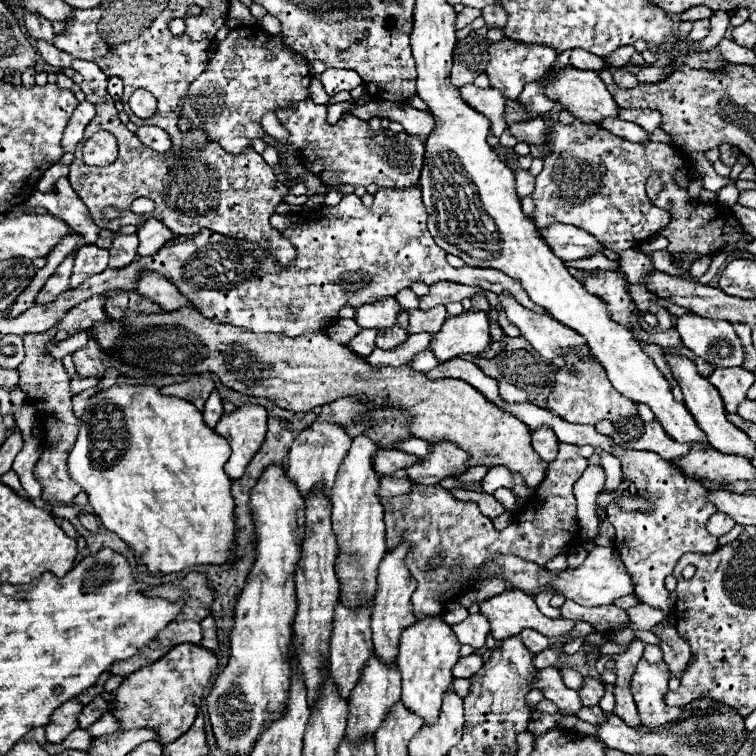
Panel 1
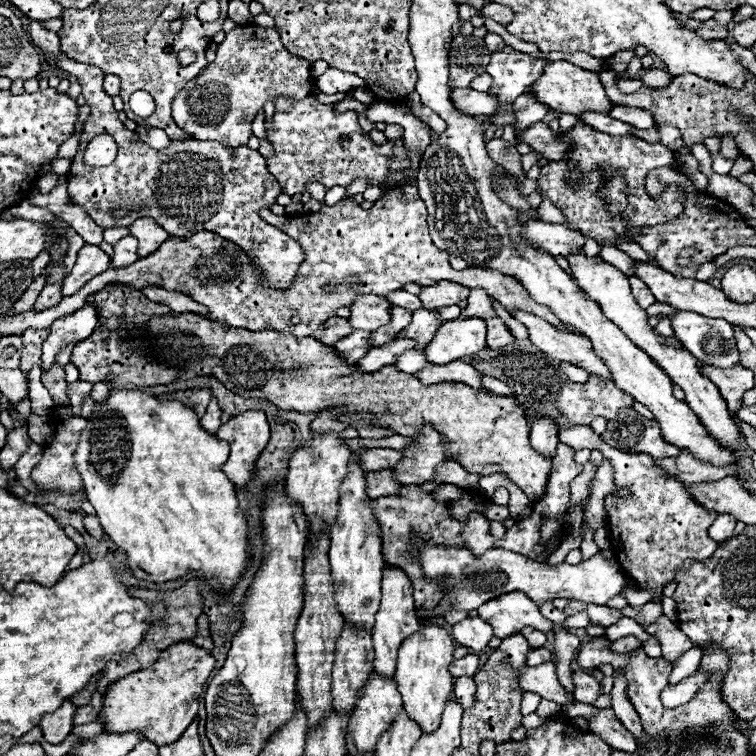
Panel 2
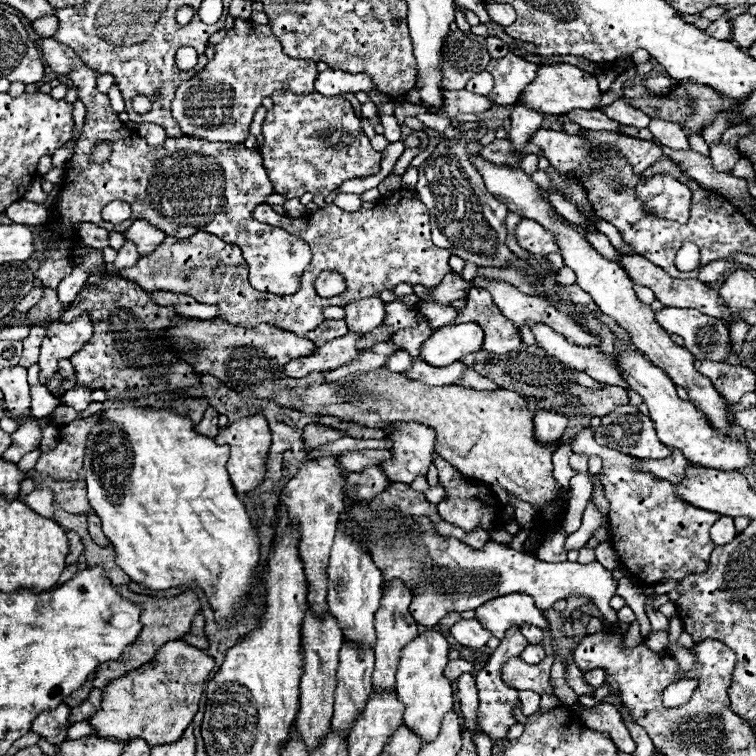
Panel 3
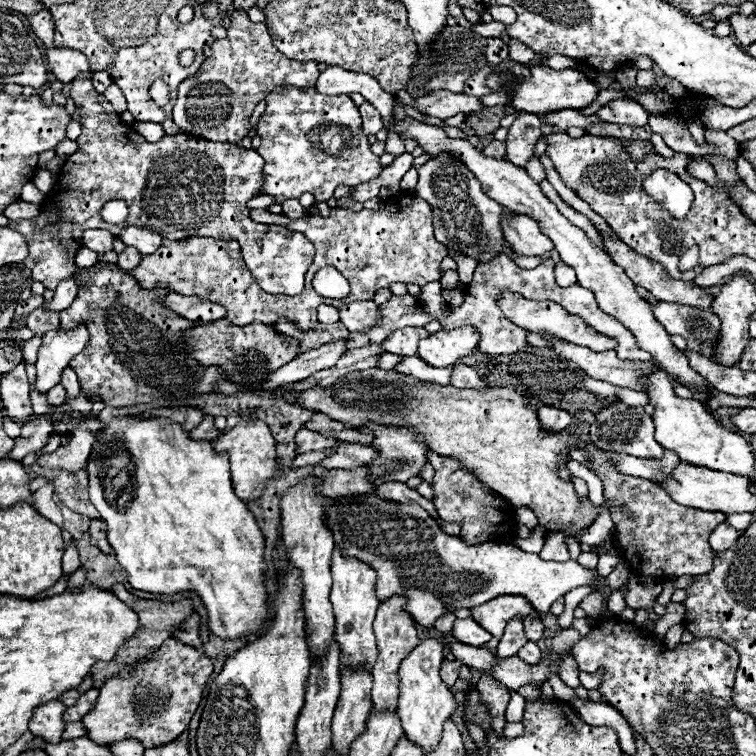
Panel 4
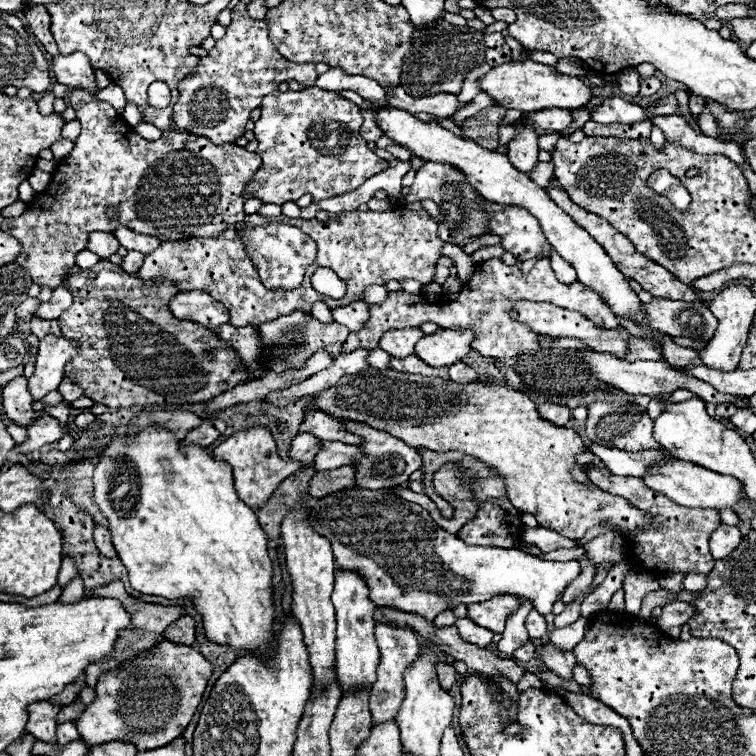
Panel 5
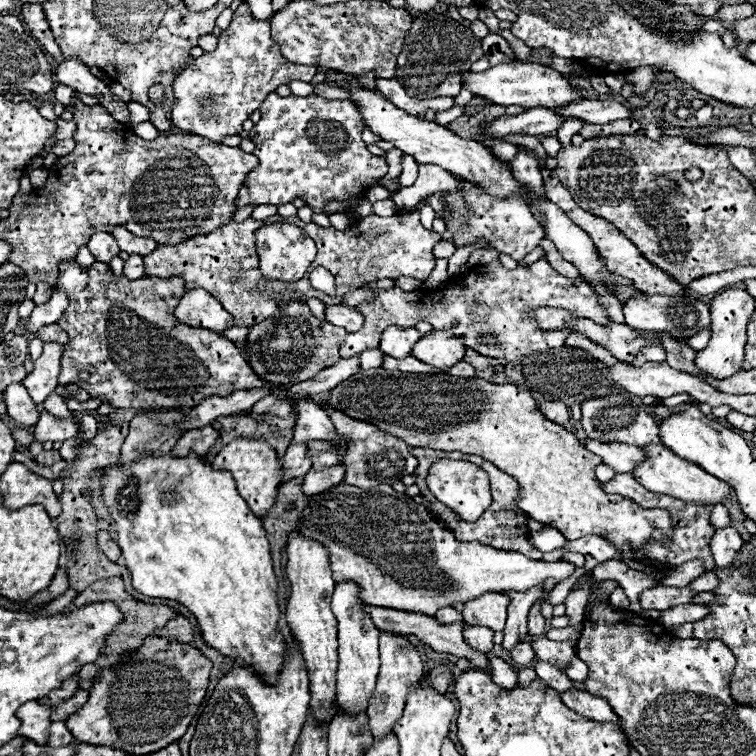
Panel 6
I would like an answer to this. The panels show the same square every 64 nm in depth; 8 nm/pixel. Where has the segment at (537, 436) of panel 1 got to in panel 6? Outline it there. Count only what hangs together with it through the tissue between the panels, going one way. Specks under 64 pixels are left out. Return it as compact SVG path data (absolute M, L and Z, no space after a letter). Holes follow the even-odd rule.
M554 400L554 402L542 402L540 404L540 412L548 420L552 420L552 422L556 422L560 426L566 426L570 422L570 410L568 410L568 406L564 402L558 402L558 400Z

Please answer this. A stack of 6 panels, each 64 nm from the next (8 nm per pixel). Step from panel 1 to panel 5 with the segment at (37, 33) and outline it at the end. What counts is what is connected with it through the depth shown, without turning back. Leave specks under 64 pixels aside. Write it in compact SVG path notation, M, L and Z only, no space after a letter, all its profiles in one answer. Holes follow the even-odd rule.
M74 52L70 56L56 56L52 60L52 70L54 70L56 82L68 88L84 88L88 92L100 90L94 78L94 70L82 52Z

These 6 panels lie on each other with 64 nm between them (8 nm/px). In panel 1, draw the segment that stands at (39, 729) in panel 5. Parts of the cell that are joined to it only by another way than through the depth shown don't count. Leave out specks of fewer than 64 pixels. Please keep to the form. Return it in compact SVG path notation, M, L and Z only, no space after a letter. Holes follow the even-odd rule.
M66 700L52 716L50 722L44 726L46 728L46 738L52 744L60 744L70 732L74 732L78 728L76 724L76 716L80 714L84 706L76 700Z

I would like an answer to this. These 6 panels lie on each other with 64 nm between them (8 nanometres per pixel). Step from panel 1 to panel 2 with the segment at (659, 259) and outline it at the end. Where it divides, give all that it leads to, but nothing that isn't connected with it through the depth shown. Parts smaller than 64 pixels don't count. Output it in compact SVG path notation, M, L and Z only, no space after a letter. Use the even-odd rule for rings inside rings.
M620 241L617 244L617 248L629 254L632 258L636 260L650 262L650 264L656 264L656 262L652 262L652 258L648 256L648 253L642 250L642 248L634 242Z

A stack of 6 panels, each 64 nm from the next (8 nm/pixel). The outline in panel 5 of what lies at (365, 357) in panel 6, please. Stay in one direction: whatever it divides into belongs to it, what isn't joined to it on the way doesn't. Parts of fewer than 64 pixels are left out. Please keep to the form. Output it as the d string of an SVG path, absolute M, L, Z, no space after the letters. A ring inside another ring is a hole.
M376 348L376 350L372 350L370 354L368 354L368 358L366 358L366 362L368 362L368 366L370 368L386 368L388 366L388 356L386 356L386 352L380 352L380 348Z

